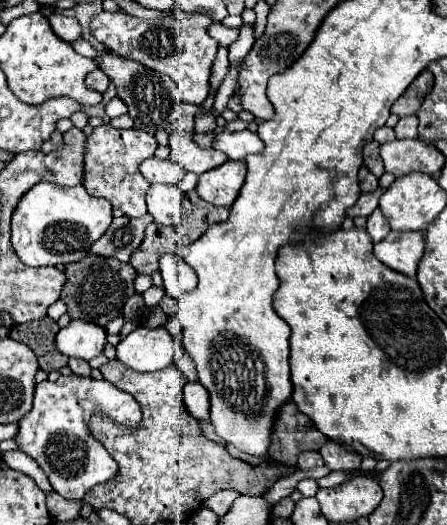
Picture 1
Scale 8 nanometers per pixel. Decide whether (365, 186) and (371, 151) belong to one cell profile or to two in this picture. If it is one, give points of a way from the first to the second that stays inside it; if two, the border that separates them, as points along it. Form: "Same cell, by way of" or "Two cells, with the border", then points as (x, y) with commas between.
Two cells, with the border (363, 165), (372, 174), (374, 174), (376, 178), (379, 179)

